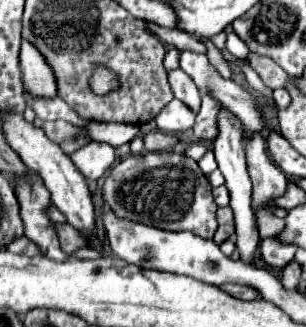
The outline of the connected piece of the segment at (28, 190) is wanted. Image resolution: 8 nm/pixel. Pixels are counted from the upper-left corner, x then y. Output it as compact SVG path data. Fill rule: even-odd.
M36 174L30 176L30 178L18 178L16 180L16 196L18 196L18 202L20 202L20 216L24 220L24 234L40 248L40 254L44 254L46 258L66 260L68 254L60 250L58 236L50 228L50 218L44 214L44 208L50 204L50 192L44 188L42 180Z

